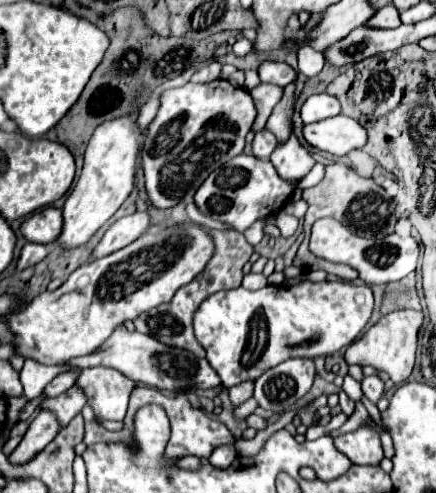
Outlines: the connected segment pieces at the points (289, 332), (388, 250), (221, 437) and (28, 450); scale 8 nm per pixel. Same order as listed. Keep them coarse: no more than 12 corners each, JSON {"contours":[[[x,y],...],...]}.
{"contours":[[[369,286],[215,292],[193,316],[223,386],[349,346]],[[333,218],[313,224],[309,250],[349,264],[367,284],[415,270],[411,236],[361,238]],[[137,386],[125,422],[145,404],[159,404],[171,422],[167,458],[209,458],[233,442],[225,424],[193,408],[187,392],[165,396]],[[41,410],[21,444],[13,466],[27,464],[57,436],[55,416]]]}

